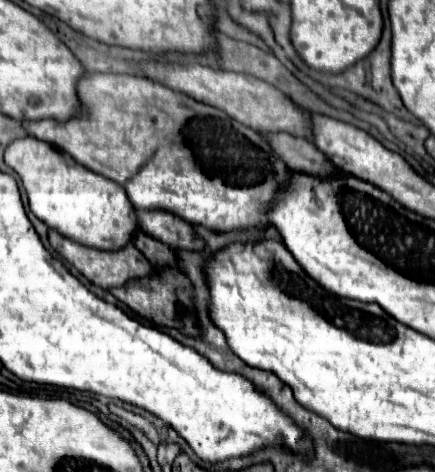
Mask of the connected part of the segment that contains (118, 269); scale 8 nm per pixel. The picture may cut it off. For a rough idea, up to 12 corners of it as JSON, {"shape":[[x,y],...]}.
{"shape":[[50,230],[52,248],[92,284],[110,290],[152,276],[144,254],[128,244],[102,252]]}

